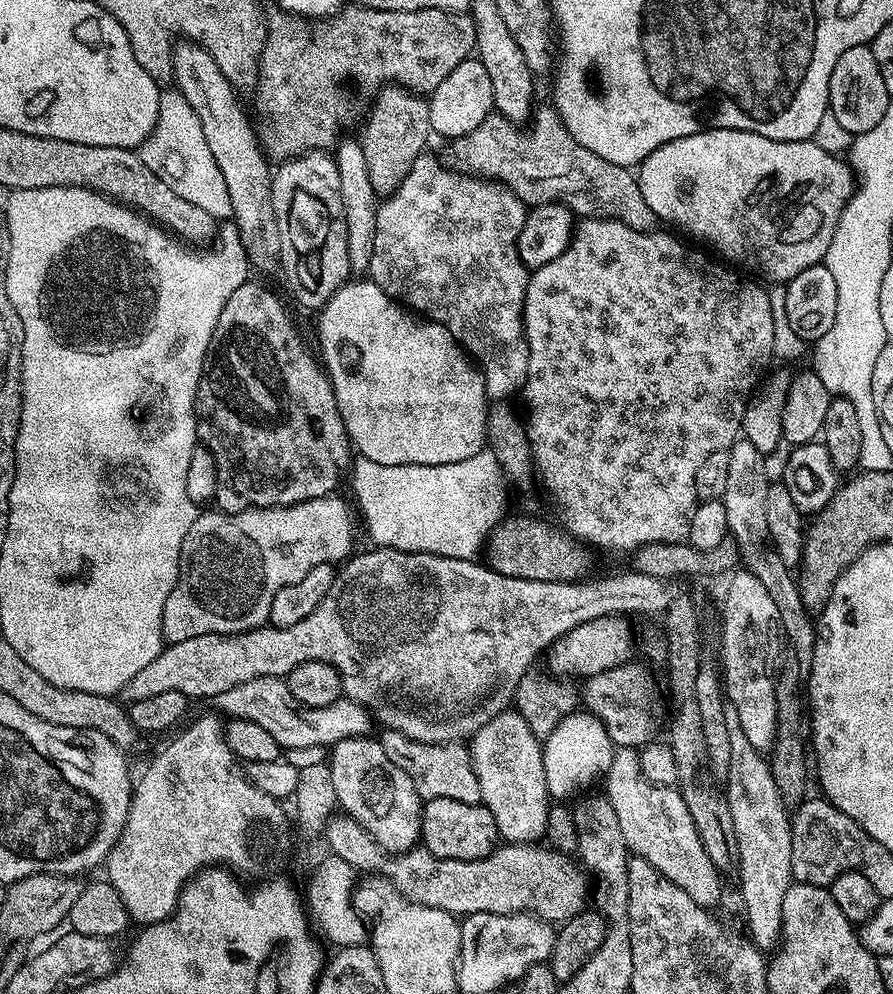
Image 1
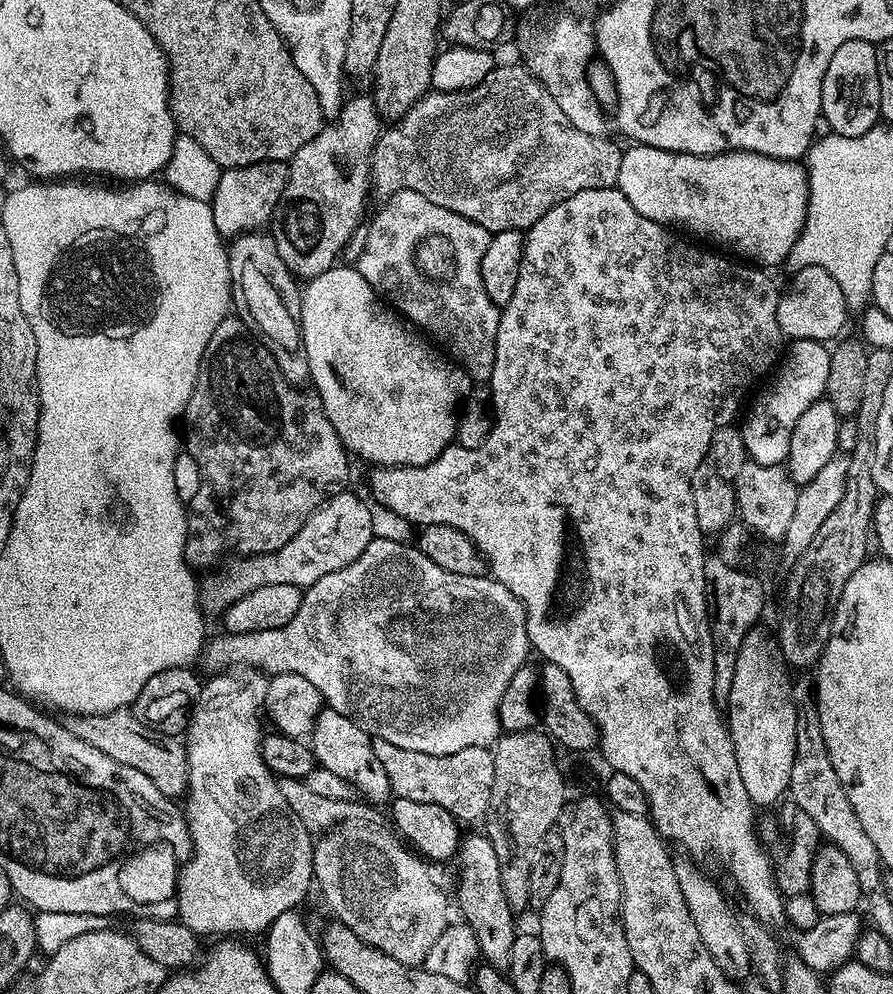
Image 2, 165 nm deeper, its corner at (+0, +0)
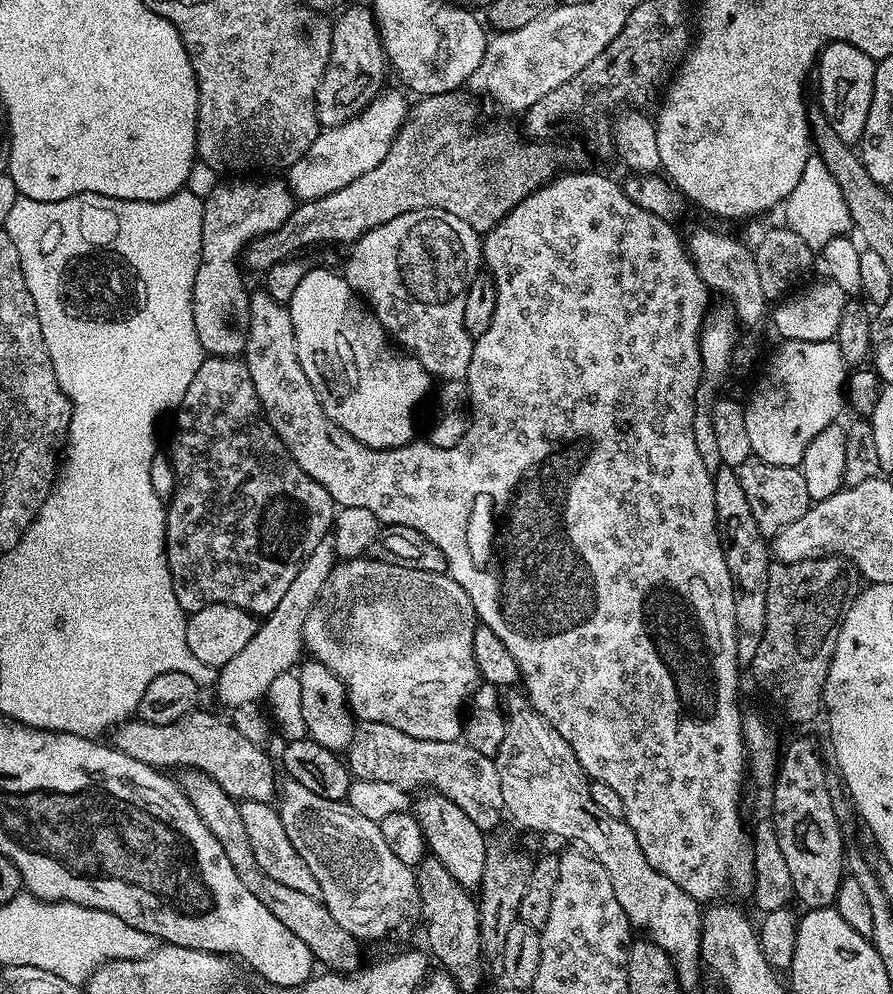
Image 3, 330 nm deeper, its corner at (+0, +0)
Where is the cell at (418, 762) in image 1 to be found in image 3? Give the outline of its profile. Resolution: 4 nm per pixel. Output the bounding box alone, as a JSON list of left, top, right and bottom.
[346,720,505,834]

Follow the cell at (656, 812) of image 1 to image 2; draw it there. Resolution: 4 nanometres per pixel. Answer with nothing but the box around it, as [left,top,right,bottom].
[673,857,749,974]

